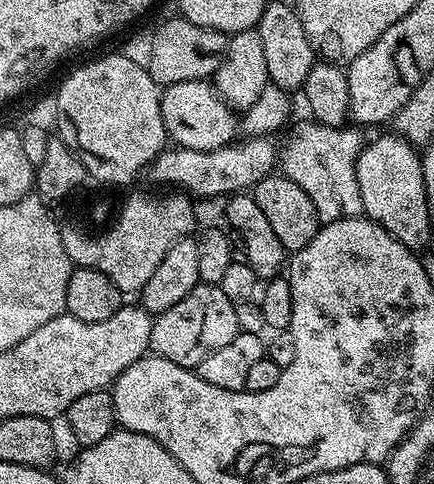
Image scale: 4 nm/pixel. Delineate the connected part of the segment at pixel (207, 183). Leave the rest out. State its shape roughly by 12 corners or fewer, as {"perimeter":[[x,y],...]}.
{"perimeter":[[249,136],[214,151],[170,147],[146,175],[196,181],[196,199],[251,190],[277,168],[278,145]]}

